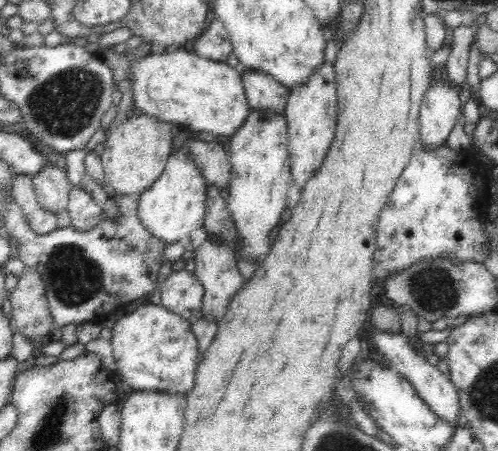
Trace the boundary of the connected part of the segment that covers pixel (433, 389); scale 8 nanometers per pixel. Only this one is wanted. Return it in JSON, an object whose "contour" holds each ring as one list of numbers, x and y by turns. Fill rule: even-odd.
{"contour":[[374,329,371,331,374,344,376,344,381,353,381,359,406,378,406,380,410,381,416,393,420,395,420,399,428,405,428,409,430,409,436,417,448,422,448,425,452,425,453,431,458,430,457,420,461,408,456,389,452,387,448,376,438,371,435,366,430,365,420,353,416,353,416,351,410,347,416,346,416,344,410,344,408,337,402,332,388,334]]}

